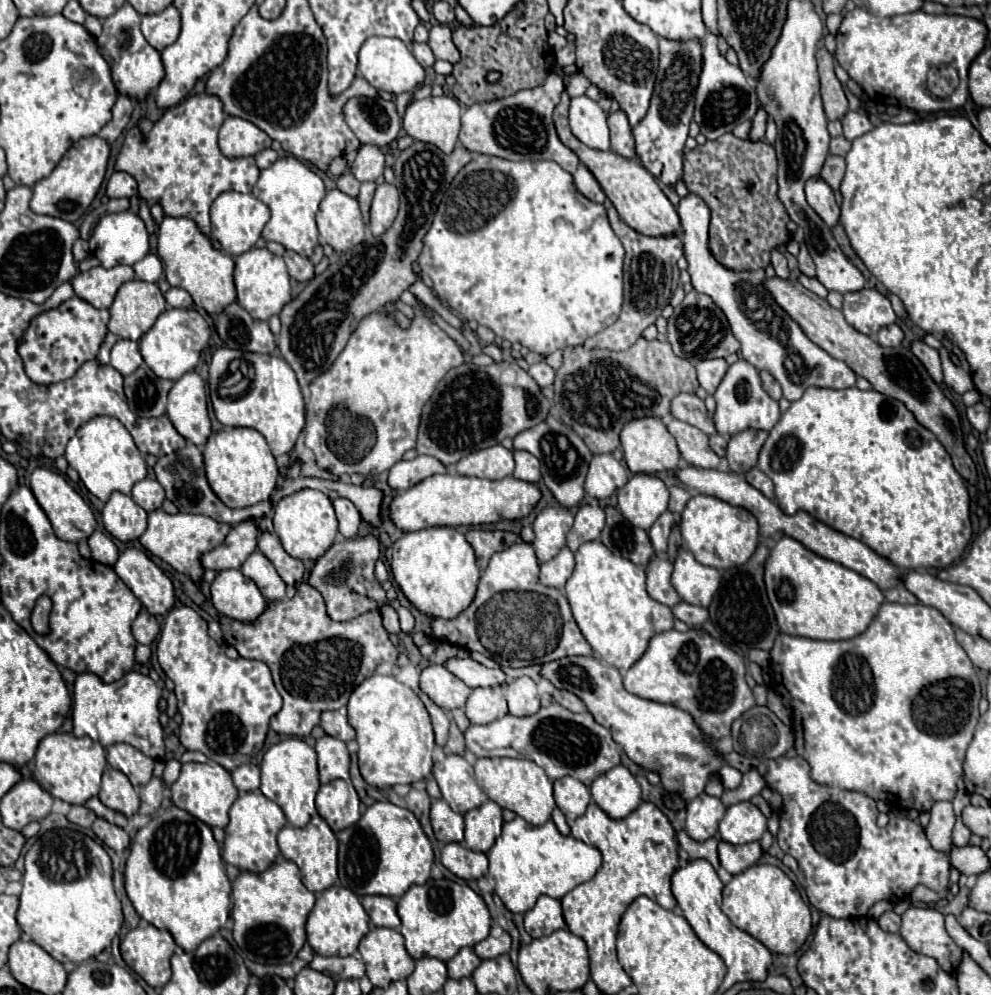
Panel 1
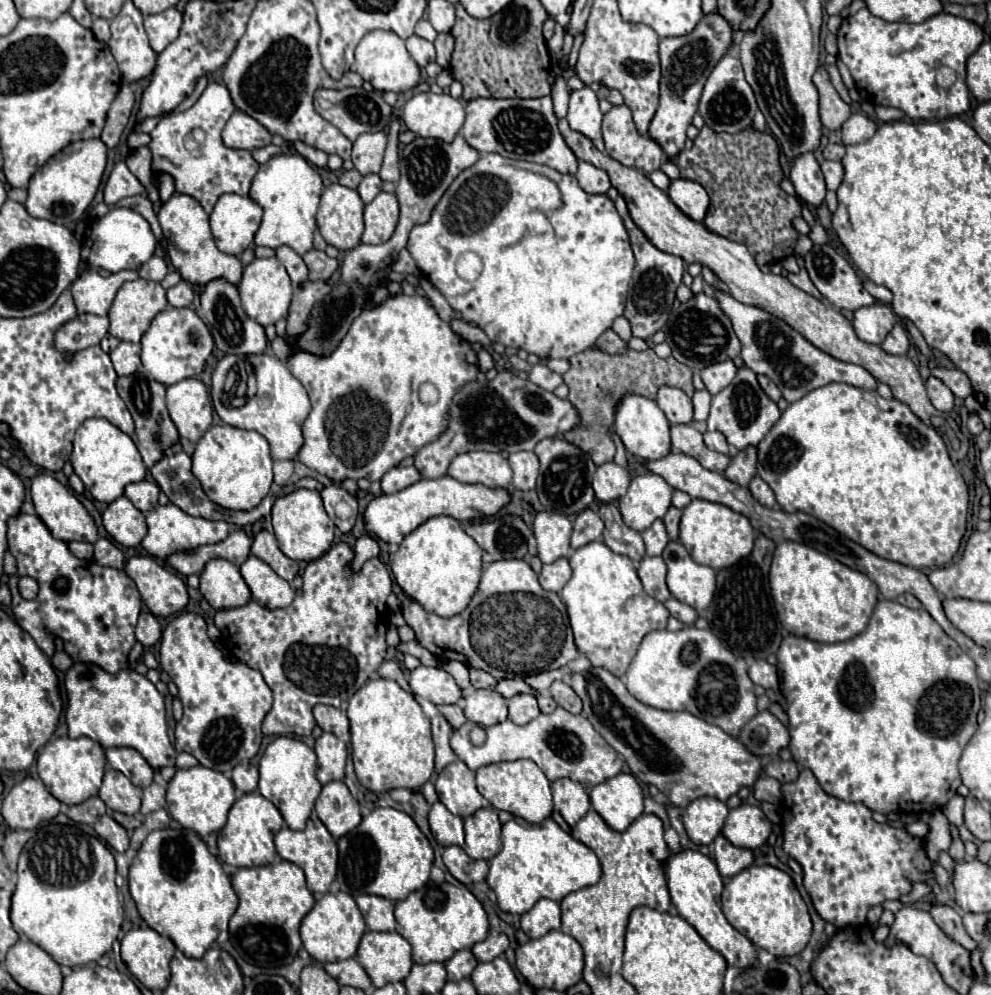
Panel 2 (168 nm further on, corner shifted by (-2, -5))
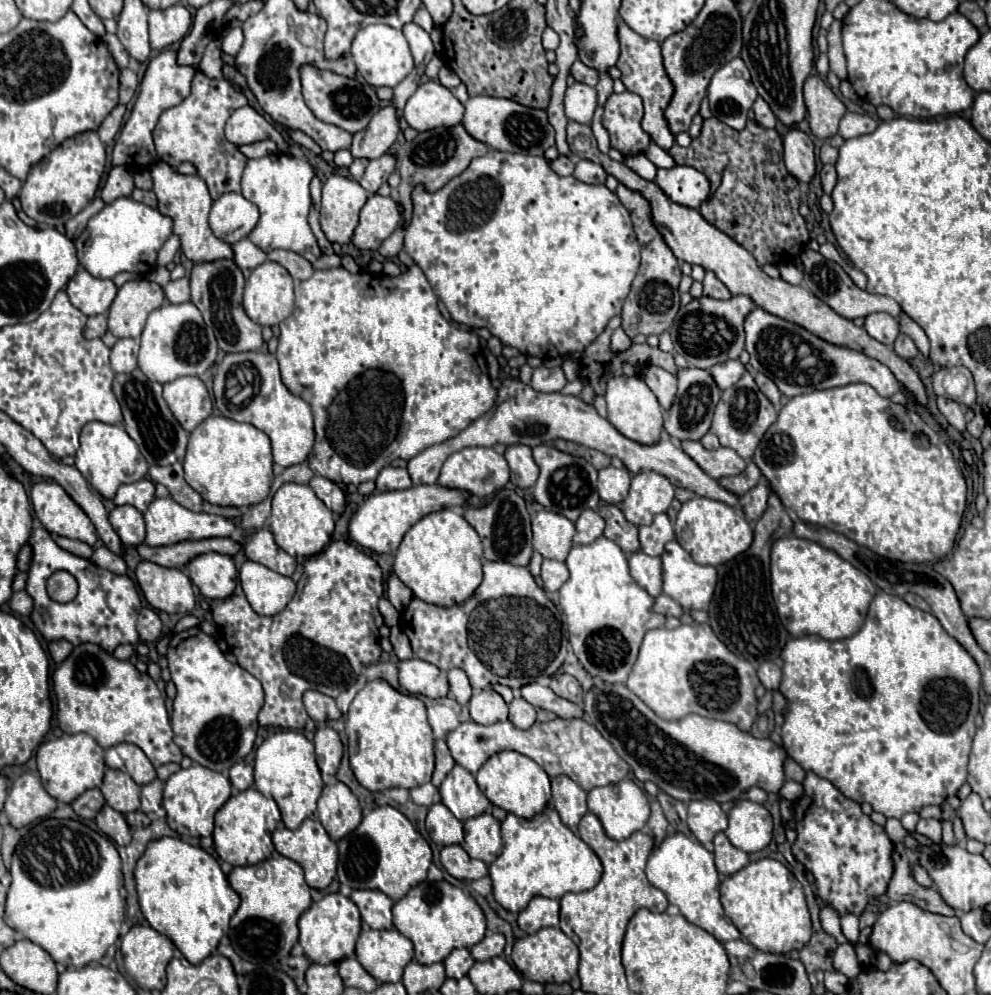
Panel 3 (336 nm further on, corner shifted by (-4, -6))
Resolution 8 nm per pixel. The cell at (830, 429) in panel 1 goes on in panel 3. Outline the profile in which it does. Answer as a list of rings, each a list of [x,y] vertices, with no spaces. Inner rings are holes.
[[[846,384],[838,388],[828,388],[828,390],[814,390],[810,394],[794,396],[792,400],[788,400],[788,404],[782,406],[780,410],[778,420],[768,428],[760,446],[756,448],[754,462],[760,468],[762,476],[768,480],[768,484],[774,488],[782,504],[794,510],[800,520],[820,524],[824,528],[840,532],[846,538],[854,540],[856,544],[862,544],[884,558],[900,560],[900,562],[938,562],[946,554],[950,554],[954,548],[956,534],[960,530],[962,514],[966,508],[966,480],[958,470],[958,464],[954,462],[950,448],[940,440],[938,432],[920,418],[916,410],[904,404],[894,404],[888,398],[878,396],[878,392],[874,392],[874,388],[870,388],[868,384]]]

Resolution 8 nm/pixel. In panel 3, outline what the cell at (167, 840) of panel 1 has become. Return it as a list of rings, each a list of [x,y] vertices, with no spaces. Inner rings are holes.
[[[170,836],[156,838],[148,844],[146,852],[138,860],[134,878],[136,878],[138,902],[140,902],[140,910],[142,910],[144,918],[150,922],[150,926],[156,932],[168,936],[190,964],[200,964],[204,958],[208,958],[210,954],[216,952],[220,938],[228,930],[230,918],[234,916],[234,912],[240,906],[240,896],[232,890],[220,864],[208,852],[204,852],[200,846],[192,846],[180,838],[170,838]]]

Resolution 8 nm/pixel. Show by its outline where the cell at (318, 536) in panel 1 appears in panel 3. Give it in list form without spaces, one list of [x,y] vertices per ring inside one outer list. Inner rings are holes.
[[[284,484],[272,498],[272,516],[270,516],[270,530],[276,538],[276,544],[288,552],[290,556],[310,558],[320,554],[334,534],[334,514],[318,500],[310,486],[302,484]]]

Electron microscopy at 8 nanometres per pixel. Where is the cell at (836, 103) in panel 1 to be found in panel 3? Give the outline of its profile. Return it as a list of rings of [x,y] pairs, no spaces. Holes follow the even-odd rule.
[[[808,76],[804,82],[804,100],[810,114],[812,134],[826,140],[838,132],[838,122],[846,114],[844,102],[828,88],[820,76]]]

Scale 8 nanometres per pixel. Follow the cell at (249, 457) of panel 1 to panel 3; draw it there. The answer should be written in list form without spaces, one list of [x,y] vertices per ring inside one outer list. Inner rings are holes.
[[[208,416],[190,432],[184,478],[210,504],[236,508],[260,504],[268,496],[274,478],[270,438],[252,424],[240,424],[224,416]]]

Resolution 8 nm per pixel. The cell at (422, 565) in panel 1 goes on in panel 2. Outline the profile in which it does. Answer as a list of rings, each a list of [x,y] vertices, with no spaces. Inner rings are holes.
[[[438,515],[424,521],[400,543],[394,561],[392,573],[402,591],[418,601],[426,611],[432,611],[440,617],[452,617],[468,607],[472,595],[478,589],[482,575],[482,549],[478,543],[462,529],[460,521]]]

